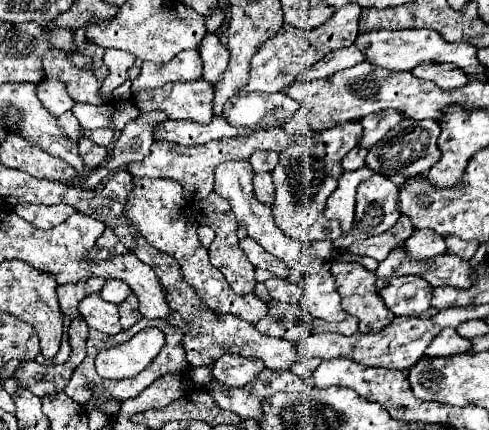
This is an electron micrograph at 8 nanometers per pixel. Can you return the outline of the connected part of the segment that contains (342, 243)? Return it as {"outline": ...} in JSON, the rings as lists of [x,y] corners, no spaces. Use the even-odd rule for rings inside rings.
{"outline":[[[372,174],[358,186],[356,194],[356,224],[350,236],[340,236],[334,246],[344,250],[358,238],[382,234],[394,226],[400,216],[396,206],[396,184],[380,174]]]}

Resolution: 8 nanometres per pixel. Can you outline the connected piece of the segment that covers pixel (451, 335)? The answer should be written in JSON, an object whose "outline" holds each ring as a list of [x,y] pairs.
{"outline":[[[444,328],[424,352],[426,356],[454,356],[470,350],[470,340],[462,338],[454,328]]]}

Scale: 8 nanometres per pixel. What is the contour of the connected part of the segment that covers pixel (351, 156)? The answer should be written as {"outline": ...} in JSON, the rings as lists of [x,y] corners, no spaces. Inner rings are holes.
{"outline":[[[354,148],[354,150],[350,150],[350,152],[342,158],[342,168],[344,168],[344,170],[356,170],[356,168],[366,166],[366,162],[364,162],[366,154],[368,154],[366,148]]]}

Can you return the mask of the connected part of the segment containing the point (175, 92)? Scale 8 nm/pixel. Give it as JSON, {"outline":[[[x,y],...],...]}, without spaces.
{"outline":[[[170,82],[156,90],[140,90],[134,94],[140,112],[160,110],[172,120],[194,120],[206,124],[212,120],[214,88],[204,82]]]}

